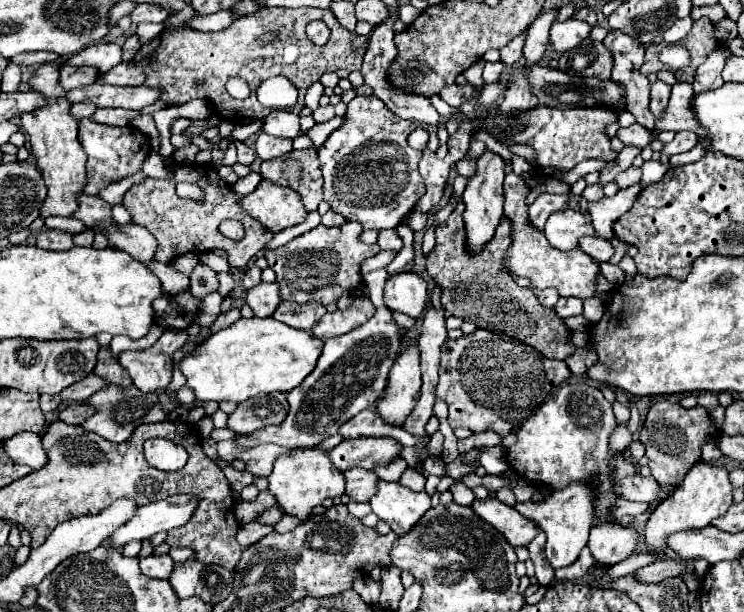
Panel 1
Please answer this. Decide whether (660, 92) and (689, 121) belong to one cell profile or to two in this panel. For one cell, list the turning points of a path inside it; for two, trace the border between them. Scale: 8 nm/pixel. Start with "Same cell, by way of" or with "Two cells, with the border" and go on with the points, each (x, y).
Two cells, with the border (656, 120), (660, 119), (663, 116), (663, 113), (666, 111), (672, 93), (672, 87)

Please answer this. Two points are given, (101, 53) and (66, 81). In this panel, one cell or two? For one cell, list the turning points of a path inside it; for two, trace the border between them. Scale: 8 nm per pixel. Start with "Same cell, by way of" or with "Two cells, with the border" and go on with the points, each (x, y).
Two cells, with the border (61, 65), (70, 65), (73, 67), (95, 66), (99, 68), (100, 74)

